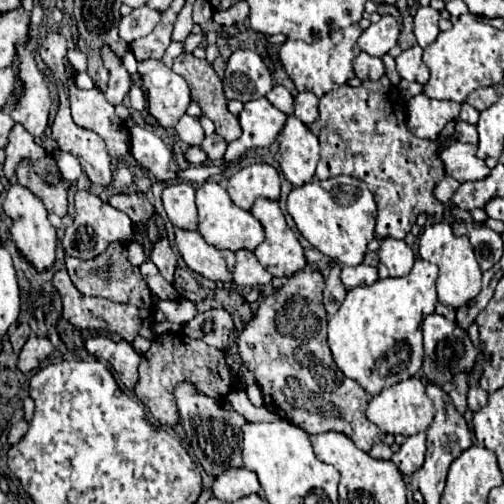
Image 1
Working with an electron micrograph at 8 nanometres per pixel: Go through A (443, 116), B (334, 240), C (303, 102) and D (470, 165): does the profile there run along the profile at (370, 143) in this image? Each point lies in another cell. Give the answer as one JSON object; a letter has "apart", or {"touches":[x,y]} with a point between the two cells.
{"A":{"touches":[410,129]},"B":{"touches":[366,186]},"C":{"touches":[318,112]},"D":{"touches":[441,158]}}

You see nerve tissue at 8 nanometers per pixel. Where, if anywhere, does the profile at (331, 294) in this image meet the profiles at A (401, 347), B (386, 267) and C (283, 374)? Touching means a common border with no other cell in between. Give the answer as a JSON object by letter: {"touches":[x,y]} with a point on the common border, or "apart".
{"A":{"touches":[339,306]},"B":"apart","C":{"touches":[323,296]}}

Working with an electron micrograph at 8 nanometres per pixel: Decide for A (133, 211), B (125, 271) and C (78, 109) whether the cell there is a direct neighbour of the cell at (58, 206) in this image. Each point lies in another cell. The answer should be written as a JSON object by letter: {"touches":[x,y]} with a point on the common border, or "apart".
{"A":"apart","B":"apart","C":"apart"}

